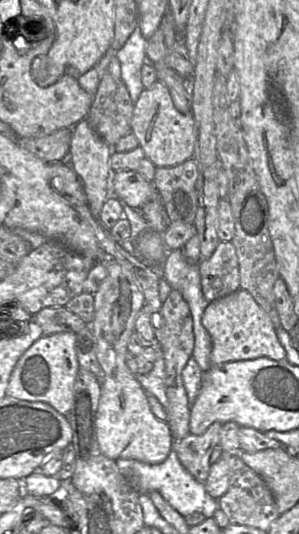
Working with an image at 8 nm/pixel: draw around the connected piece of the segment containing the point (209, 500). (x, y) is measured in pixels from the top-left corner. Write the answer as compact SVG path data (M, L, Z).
M174 448L168 457L159 464L147 464L134 459L118 459L117 467L128 481L131 480L133 488L140 494L157 491L183 517L193 512L199 512L205 518L210 518L218 508L218 501L206 492L204 484L196 481L181 465Z

